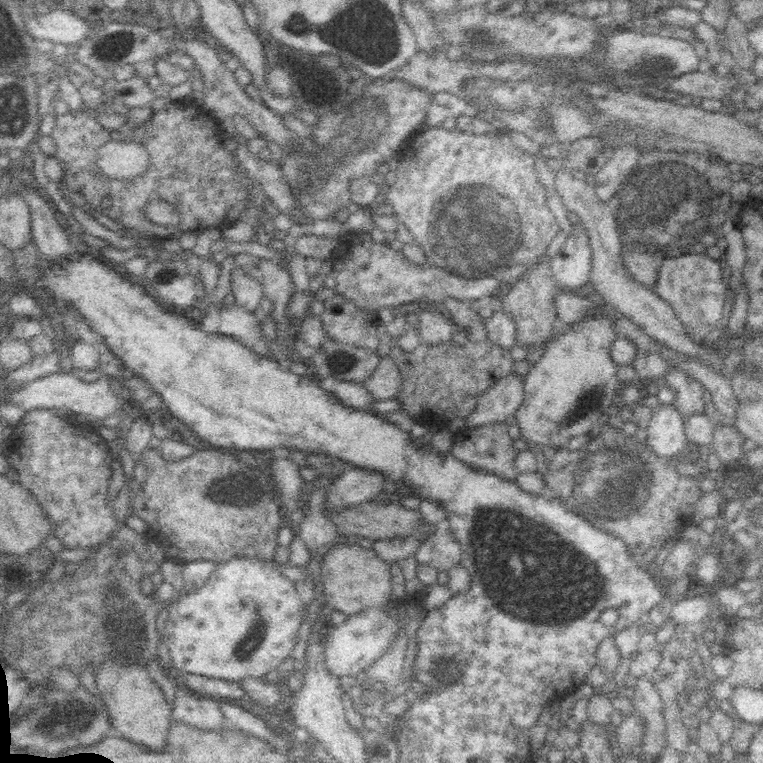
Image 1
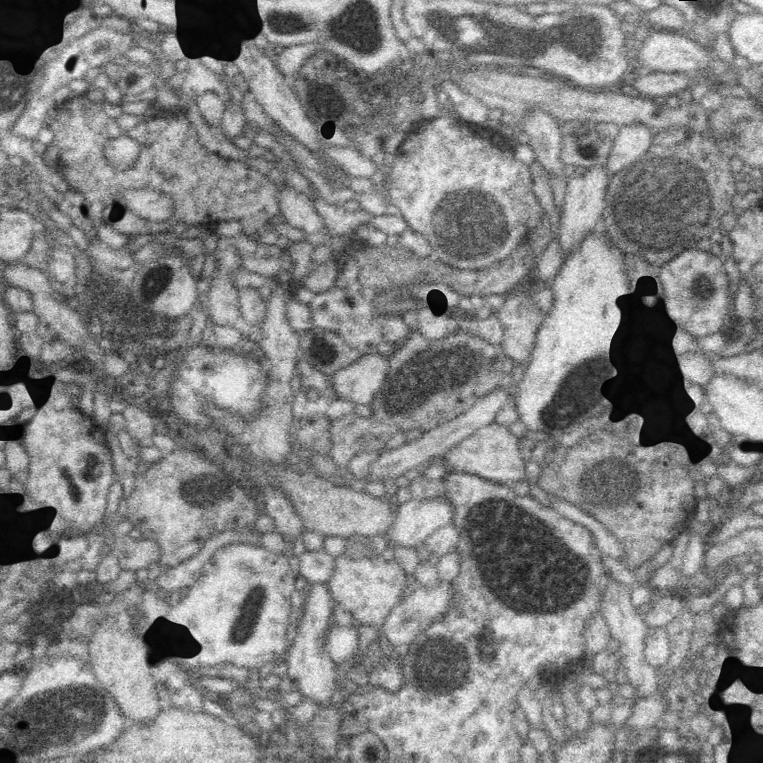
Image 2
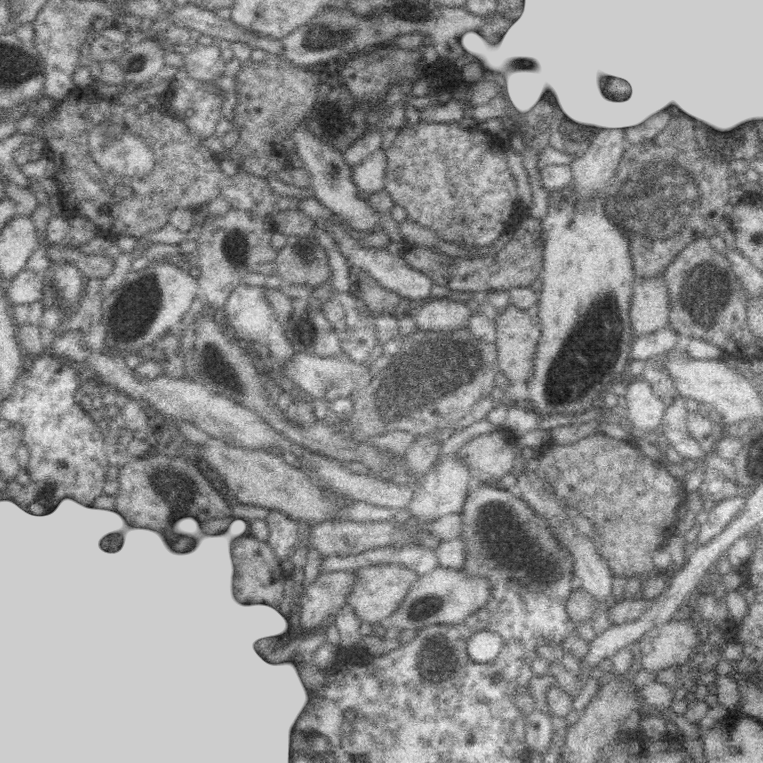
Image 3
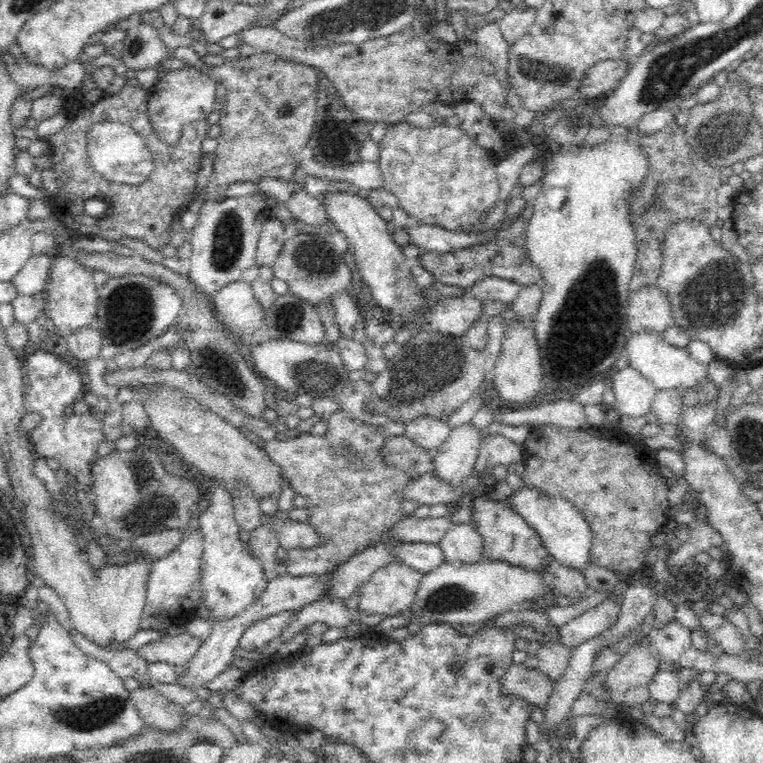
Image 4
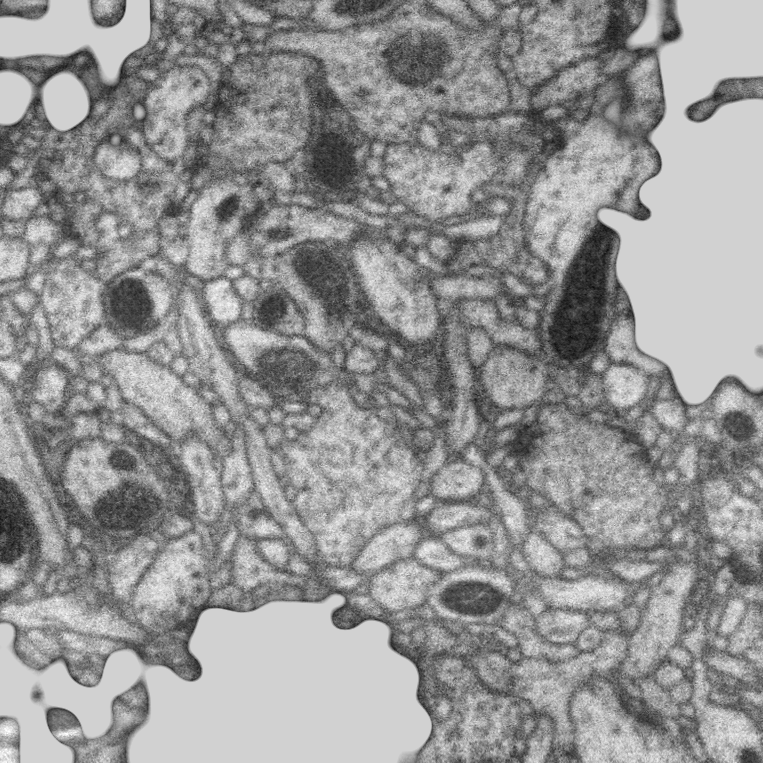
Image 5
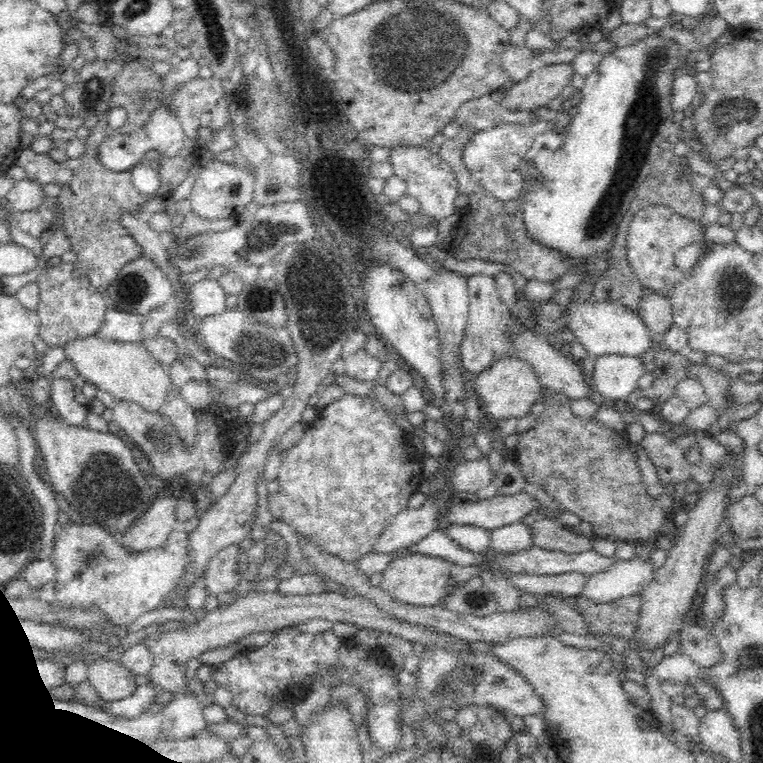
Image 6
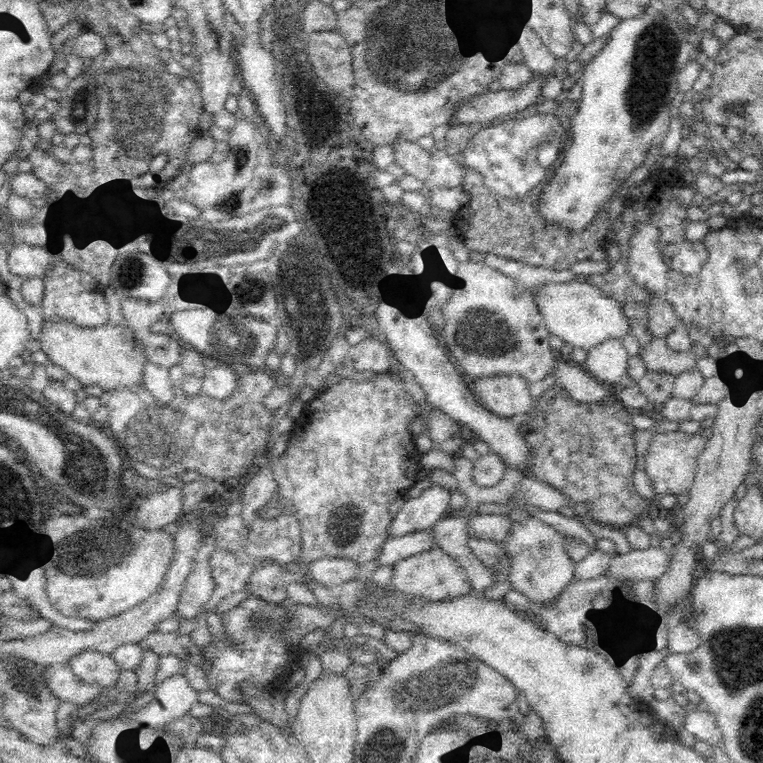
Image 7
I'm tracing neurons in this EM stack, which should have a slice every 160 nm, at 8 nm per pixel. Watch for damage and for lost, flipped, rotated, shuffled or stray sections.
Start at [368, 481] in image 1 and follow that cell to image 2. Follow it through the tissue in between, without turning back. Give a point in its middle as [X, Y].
[435, 443]

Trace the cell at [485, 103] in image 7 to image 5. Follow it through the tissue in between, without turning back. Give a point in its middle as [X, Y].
[572, 83]

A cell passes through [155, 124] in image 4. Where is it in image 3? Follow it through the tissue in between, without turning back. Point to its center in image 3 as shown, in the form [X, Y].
[199, 106]

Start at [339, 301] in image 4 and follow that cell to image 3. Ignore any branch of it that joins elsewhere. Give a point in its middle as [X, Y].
[340, 281]

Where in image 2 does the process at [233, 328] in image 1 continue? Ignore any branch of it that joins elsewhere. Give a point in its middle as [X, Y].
[243, 253]

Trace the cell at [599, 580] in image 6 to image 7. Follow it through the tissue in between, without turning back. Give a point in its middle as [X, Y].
[652, 564]

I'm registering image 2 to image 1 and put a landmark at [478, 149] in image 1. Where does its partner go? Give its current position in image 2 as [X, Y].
[478, 149]

